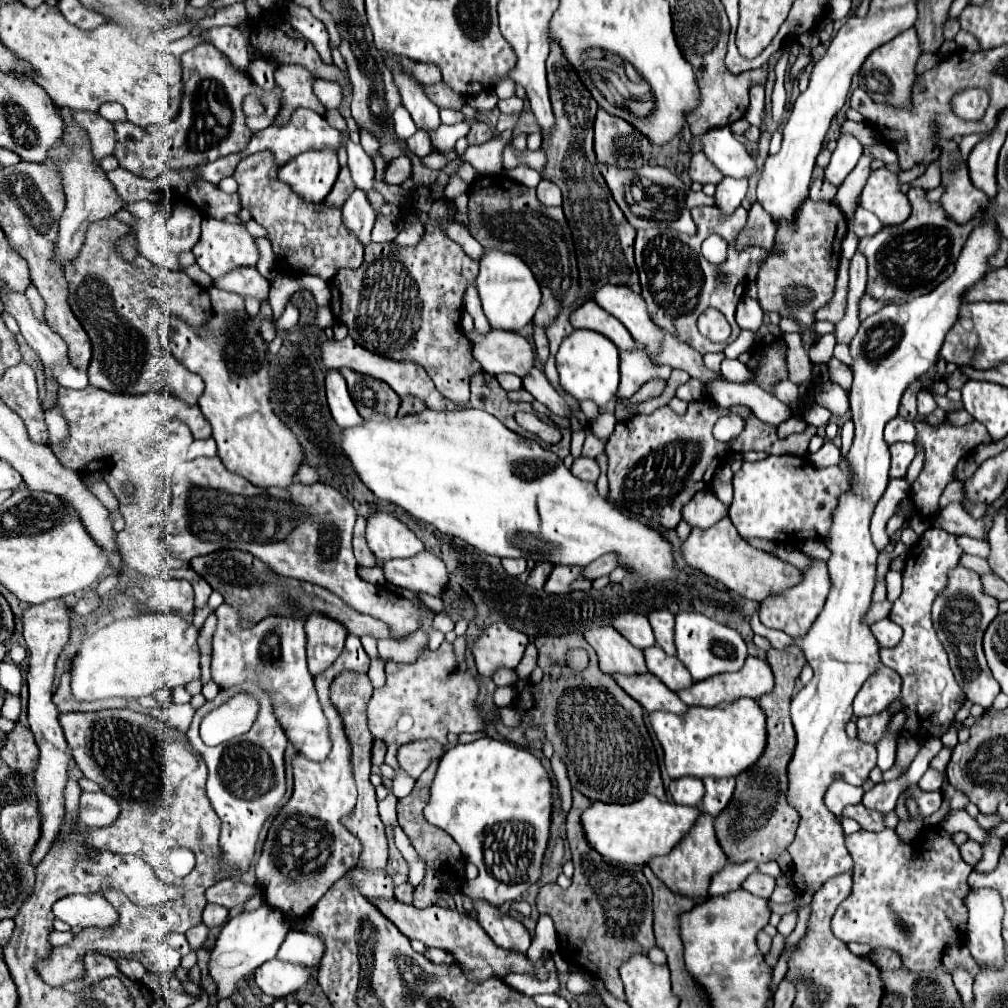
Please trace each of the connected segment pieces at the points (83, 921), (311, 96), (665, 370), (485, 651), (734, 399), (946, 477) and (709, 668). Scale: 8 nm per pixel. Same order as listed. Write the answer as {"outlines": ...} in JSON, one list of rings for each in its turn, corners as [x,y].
{"outlines":[[[[67,895],[53,905],[57,919],[71,927],[115,927],[119,921],[117,911],[103,899],[103,895]]],[[[279,65],[275,71],[275,81],[283,89],[285,97],[285,103],[275,117],[275,123],[287,123],[287,115],[295,107],[307,107],[319,111],[319,115],[325,115],[325,107],[319,103],[311,87],[313,73],[309,73],[303,65]]],[[[637,347],[629,351],[621,351],[621,383],[617,397],[631,397],[643,383],[649,379],[667,379],[671,375],[669,365],[653,365],[647,351]]],[[[493,623],[473,643],[473,657],[479,669],[479,675],[493,677],[493,673],[501,667],[515,669],[523,659],[525,647],[529,645],[529,637],[507,623]]],[[[715,381],[709,385],[709,395],[715,403],[729,409],[731,405],[747,405],[760,420],[778,426],[792,417],[793,413],[777,397],[765,393],[755,383],[729,383]]],[[[915,421],[913,425],[917,429],[915,441],[925,451],[925,463],[923,463],[923,469],[921,469],[919,477],[915,479],[915,483],[911,487],[911,499],[913,499],[915,507],[917,507],[917,511],[921,515],[929,517],[929,515],[935,515],[939,511],[939,497],[941,497],[943,489],[947,487],[947,483],[953,481],[953,469],[959,463],[959,459],[963,459],[979,443],[989,443],[991,437],[987,435],[985,427],[979,421],[973,421],[969,425],[963,425],[963,427],[953,425],[949,421],[943,421],[939,425],[935,425],[935,427],[927,425],[925,421]]],[[[679,613],[675,621],[677,621],[675,623],[677,657],[689,669],[695,681],[703,681],[703,679],[709,679],[711,675],[721,675],[729,671],[733,673],[745,665],[747,645],[735,629],[729,629],[701,613]]]]}

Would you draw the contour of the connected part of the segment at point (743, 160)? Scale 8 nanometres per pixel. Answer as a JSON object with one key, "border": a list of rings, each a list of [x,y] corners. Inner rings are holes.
{"border":[[[729,127],[707,131],[707,135],[701,135],[701,141],[705,155],[723,175],[735,179],[749,179],[757,171],[755,159],[751,157],[747,147],[735,139]]]}

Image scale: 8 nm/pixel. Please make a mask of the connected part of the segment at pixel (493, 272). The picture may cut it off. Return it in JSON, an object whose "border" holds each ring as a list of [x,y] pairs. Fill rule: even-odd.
{"border":[[[485,251],[479,263],[479,277],[475,279],[475,285],[483,305],[483,313],[493,329],[515,333],[521,331],[527,323],[531,323],[541,301],[539,283],[531,275],[531,269],[519,257],[501,251]]]}

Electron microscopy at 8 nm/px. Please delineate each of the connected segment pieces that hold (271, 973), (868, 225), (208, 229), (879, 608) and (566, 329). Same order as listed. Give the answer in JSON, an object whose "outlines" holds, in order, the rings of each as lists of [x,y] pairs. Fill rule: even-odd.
{"outlines":[[[[271,959],[255,971],[257,987],[273,997],[287,997],[303,989],[309,983],[309,979],[311,971],[307,971],[307,967],[283,963],[279,959]]],[[[857,209],[855,211],[855,219],[849,223],[849,231],[855,233],[857,237],[867,237],[867,235],[875,235],[883,225],[879,225],[879,219],[865,209]]],[[[205,217],[201,223],[201,239],[193,247],[193,255],[197,265],[211,275],[211,279],[219,279],[233,271],[235,267],[255,267],[259,261],[259,249],[255,245],[255,237],[247,231],[243,223],[229,223]]],[[[889,601],[871,603],[871,607],[869,607],[869,611],[865,613],[863,621],[865,621],[865,623],[869,623],[869,625],[873,625],[875,621],[881,621],[881,619],[889,617],[889,613],[891,613],[891,603],[889,603]]],[[[559,311],[559,315],[555,317],[555,321],[547,327],[547,337],[549,337],[549,347],[551,347],[551,353],[555,355],[557,353],[557,349],[559,349],[559,345],[561,345],[561,341],[573,331],[571,329],[571,325],[569,325],[569,313],[565,313],[565,311]]]]}

